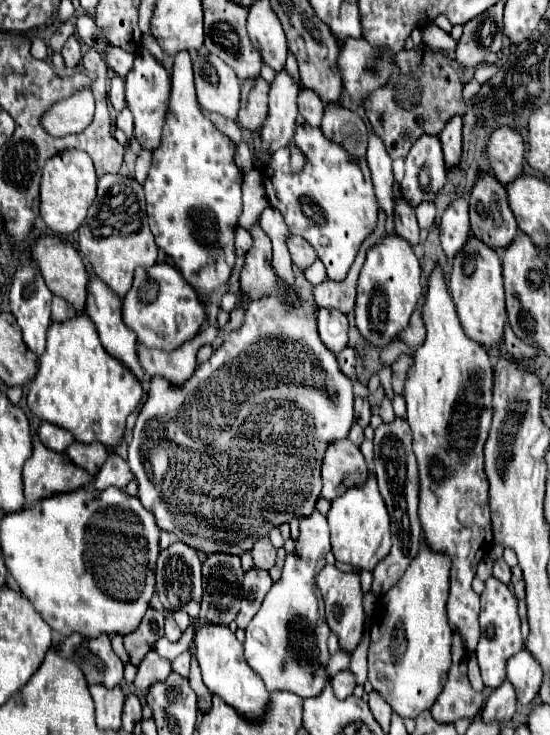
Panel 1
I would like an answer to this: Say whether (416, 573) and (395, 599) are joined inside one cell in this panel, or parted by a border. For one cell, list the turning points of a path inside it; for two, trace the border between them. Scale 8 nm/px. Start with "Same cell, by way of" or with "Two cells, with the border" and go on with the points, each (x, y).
Same cell, by way of (396, 599)

